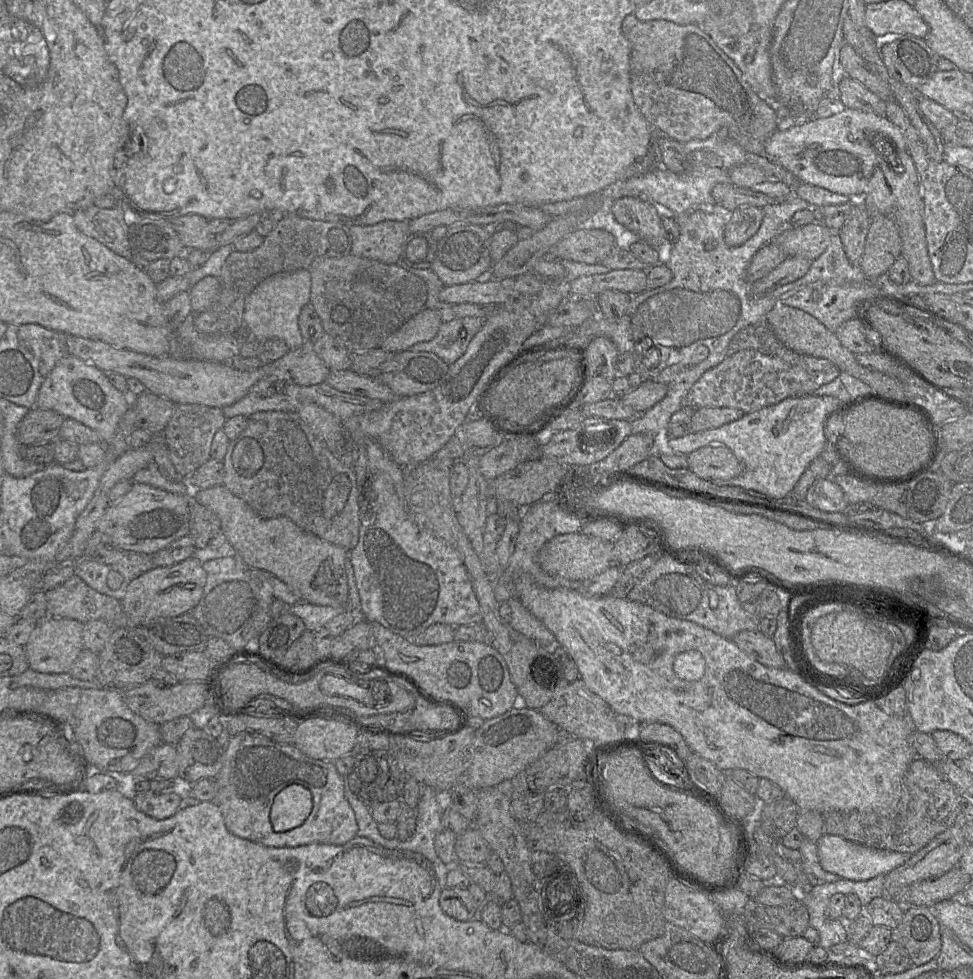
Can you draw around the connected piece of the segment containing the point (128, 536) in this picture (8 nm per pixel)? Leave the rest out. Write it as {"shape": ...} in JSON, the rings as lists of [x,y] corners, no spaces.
{"shape":[[[133,483],[124,497],[108,507],[98,522],[97,531],[108,535],[118,550],[153,555],[171,542],[188,535],[189,522],[190,511],[186,494],[176,494],[146,484]]]}

